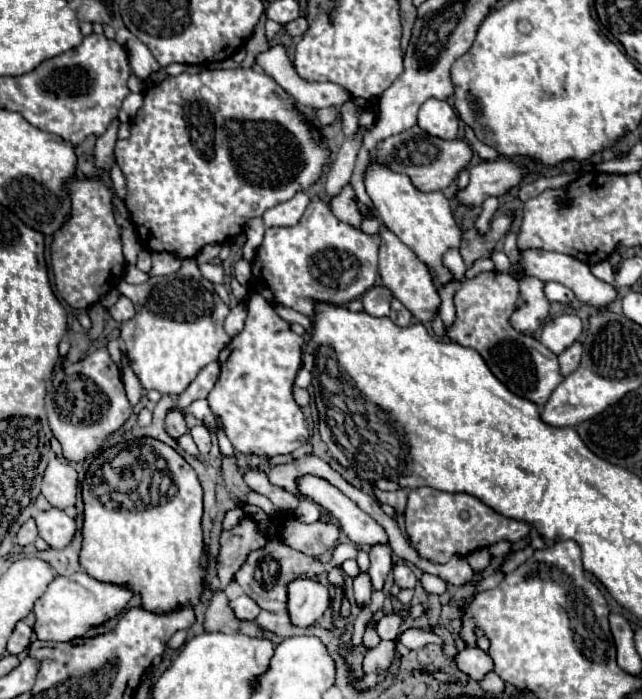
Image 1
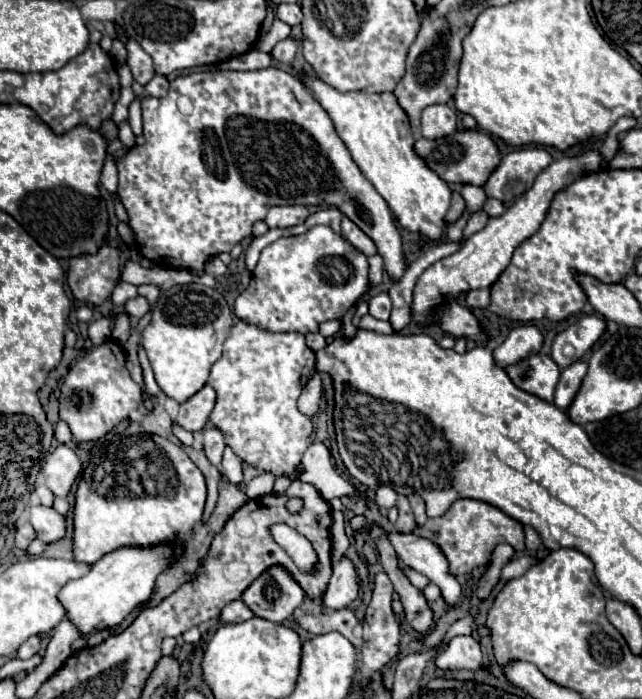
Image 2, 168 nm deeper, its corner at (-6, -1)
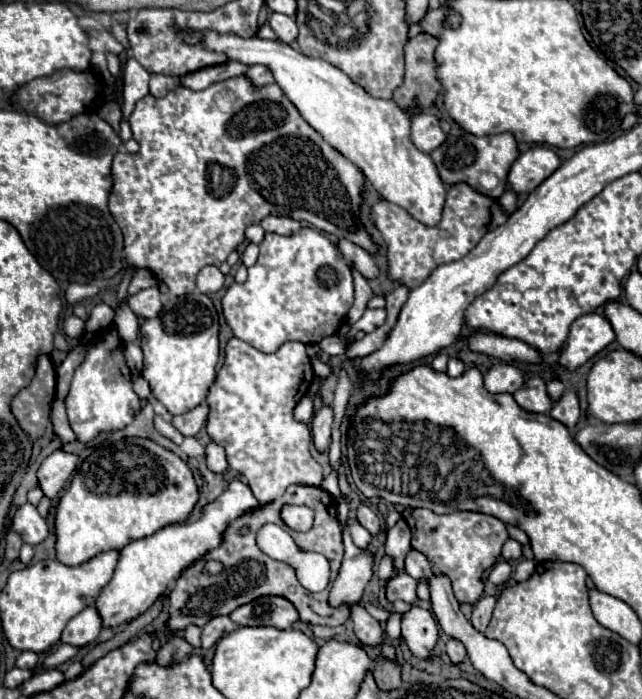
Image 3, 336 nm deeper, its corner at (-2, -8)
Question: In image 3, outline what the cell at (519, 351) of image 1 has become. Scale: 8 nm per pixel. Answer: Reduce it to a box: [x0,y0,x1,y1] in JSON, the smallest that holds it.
[514,376,552,414]

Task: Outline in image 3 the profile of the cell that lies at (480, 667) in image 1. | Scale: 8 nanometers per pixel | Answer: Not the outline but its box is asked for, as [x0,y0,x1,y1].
[446,638,466,664]

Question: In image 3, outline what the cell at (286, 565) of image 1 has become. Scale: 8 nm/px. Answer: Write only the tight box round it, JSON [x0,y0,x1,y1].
[230,596,298,630]

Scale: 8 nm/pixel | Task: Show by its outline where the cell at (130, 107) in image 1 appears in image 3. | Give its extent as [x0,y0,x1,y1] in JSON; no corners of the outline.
[150,74,180,98]

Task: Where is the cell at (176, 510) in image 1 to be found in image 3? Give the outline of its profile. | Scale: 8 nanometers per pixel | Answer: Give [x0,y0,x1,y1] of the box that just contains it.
[56,438,198,566]

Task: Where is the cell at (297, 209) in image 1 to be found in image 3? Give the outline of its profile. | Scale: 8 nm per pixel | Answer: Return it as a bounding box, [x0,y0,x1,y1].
[260,216,302,236]

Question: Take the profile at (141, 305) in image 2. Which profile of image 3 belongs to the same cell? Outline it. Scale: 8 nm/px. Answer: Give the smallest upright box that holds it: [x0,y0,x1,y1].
[128,288,162,318]

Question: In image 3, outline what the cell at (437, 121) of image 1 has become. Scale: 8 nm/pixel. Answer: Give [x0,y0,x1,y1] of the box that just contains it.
[412,112,446,152]

